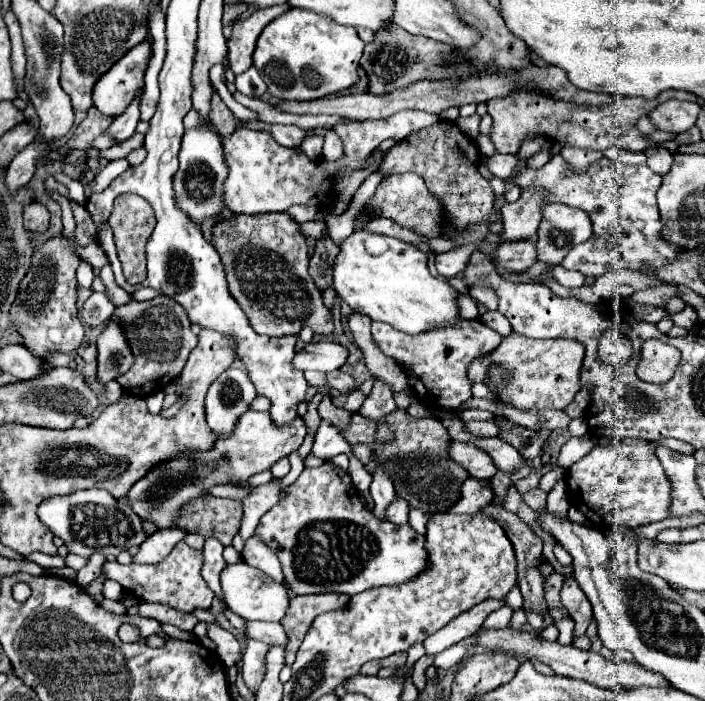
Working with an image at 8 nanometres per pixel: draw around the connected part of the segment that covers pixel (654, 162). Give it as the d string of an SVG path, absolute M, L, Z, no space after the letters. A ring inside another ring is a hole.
M657 146L657 148L649 148L649 150L647 150L647 166L649 166L653 172L665 176L665 174L669 172L671 164L673 164L673 154L671 154L667 148Z

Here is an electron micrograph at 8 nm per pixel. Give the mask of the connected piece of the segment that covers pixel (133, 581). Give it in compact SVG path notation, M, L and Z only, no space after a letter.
M179 542L171 554L161 560L159 564L129 564L123 566L119 562L105 562L103 570L107 574L107 578L119 582L125 590L131 590L137 598L141 598L143 602L159 602L159 604L167 604L179 612L191 612L193 608L209 608L211 600L213 600L213 592L209 590L209 586L205 584L205 580L201 578L201 568L203 564L203 554L201 550L189 548L185 542Z

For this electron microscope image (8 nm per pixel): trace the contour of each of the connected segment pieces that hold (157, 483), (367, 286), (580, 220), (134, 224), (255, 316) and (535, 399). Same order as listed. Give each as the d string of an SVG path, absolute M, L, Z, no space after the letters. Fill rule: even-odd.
M247 410L239 416L233 432L229 436L215 436L215 444L207 452L179 452L171 460L151 468L147 476L137 480L133 488L127 492L127 502L131 510L145 522L153 522L159 530L171 528L175 520L181 516L181 510L187 504L207 496L207 490L217 484L243 484L249 476L269 470L279 458L289 456L293 450L301 446L305 438L305 424L297 418L293 424L277 428L267 412L253 412Z
M357 230L341 242L333 264L333 288L355 312L367 314L371 320L383 320L409 334L419 334L441 324L453 324L459 318L455 306L457 290L445 280L431 276L427 254L383 234Z
M547 204L537 230L537 258L545 264L559 264L575 244L591 238L591 230L587 212L565 204Z
M123 194L115 200L115 208L111 212L109 224L113 228L115 240L117 240L117 252L119 252L119 260L123 266L123 274L127 278L129 284L141 284L145 280L147 268L145 268L145 244L155 228L155 214L151 204L147 204L147 200L143 200L141 196L135 194Z
M271 212L271 214L259 214L259 216L235 214L235 216L215 224L211 232L213 232L213 240L215 240L215 250L219 252L221 262L225 266L229 292L245 310L245 314L257 334L267 334L267 336L293 334L295 336L301 332L303 326L309 326L315 334L333 332L331 312L323 304L321 292L315 288L315 282L311 280L311 276L307 272L309 254L307 254L305 236L299 232L297 222L293 222L287 212Z
M511 332L505 336L495 348L495 352L489 352L487 356L481 356L479 360L471 362L471 368L467 370L471 382L485 382L487 366L489 364L501 364L511 372L509 386L499 390L499 400L505 404L513 404L517 408L567 408L569 402L579 392L579 376L581 366L585 358L585 348L579 342L557 342L557 340L531 340L525 336L519 336L517 332Z

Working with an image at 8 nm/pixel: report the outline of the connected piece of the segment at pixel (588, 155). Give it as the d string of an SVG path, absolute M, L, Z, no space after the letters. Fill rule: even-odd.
M563 148L561 156L571 166L573 172L587 170L587 166L597 164L603 158L601 152L595 152L595 150L577 150L577 148Z

